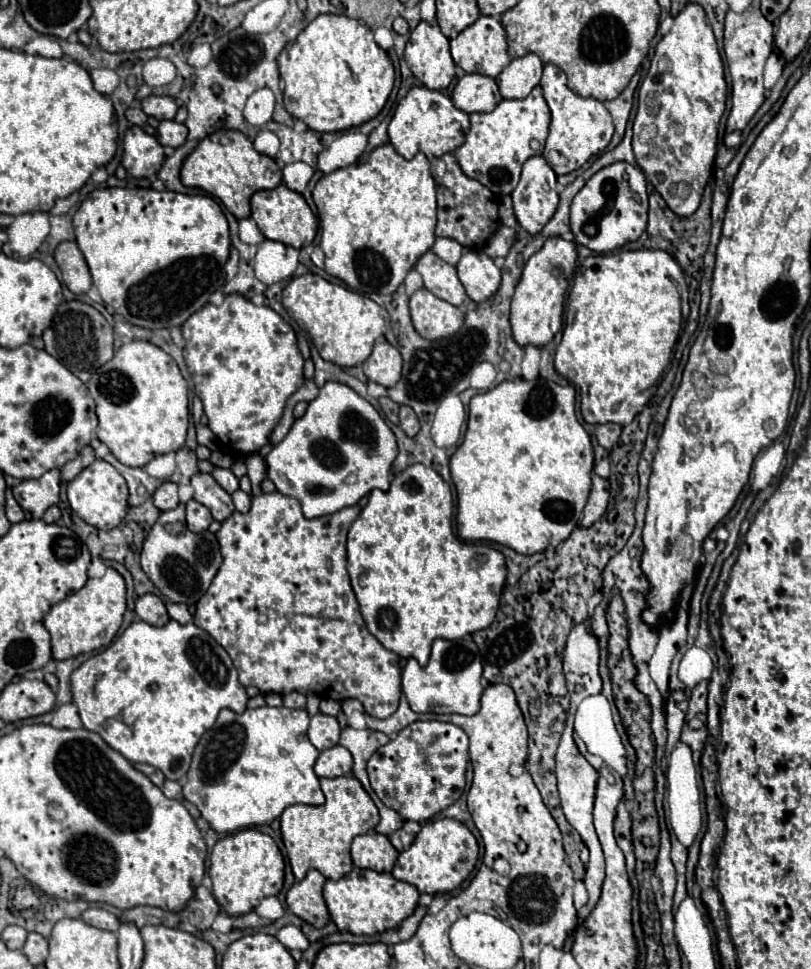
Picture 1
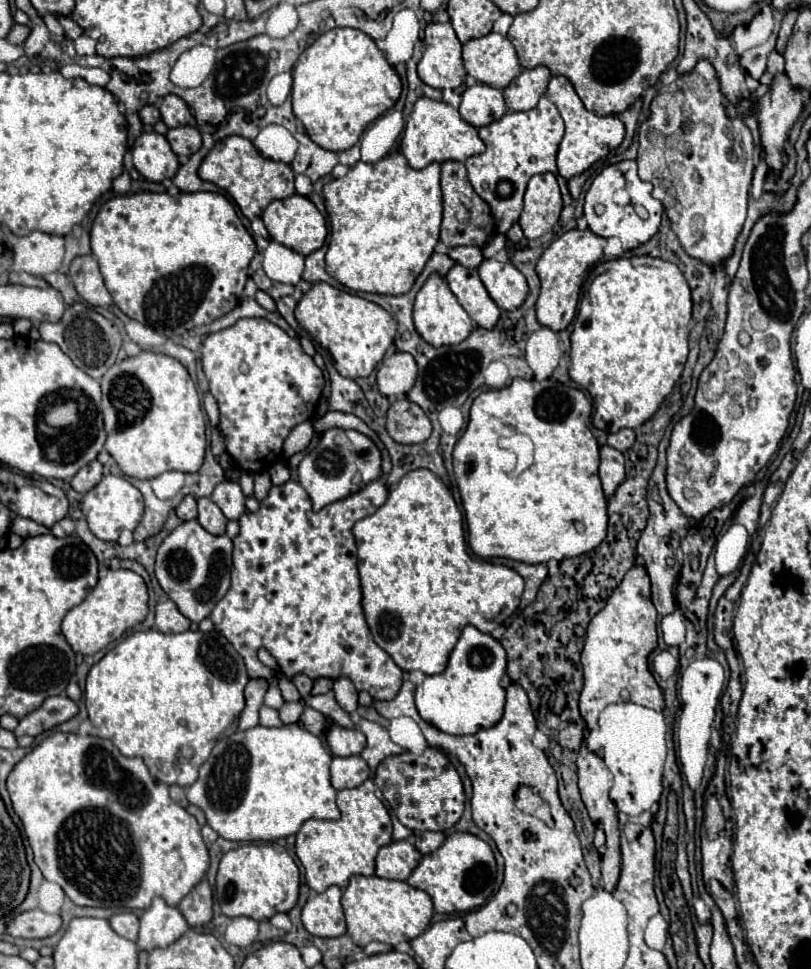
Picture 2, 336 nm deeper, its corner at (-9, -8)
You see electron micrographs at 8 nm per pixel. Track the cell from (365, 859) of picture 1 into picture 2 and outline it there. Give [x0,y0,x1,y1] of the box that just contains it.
[375,841,421,881]

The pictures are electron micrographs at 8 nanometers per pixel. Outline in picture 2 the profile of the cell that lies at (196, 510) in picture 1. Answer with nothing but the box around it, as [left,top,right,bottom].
[197,499,227,535]

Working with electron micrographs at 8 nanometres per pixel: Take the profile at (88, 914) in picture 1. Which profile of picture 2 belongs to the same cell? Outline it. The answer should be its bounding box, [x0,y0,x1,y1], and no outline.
[109,913,139,941]

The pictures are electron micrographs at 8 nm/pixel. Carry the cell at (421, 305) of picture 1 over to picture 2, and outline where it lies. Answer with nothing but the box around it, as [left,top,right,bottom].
[413,273,473,347]

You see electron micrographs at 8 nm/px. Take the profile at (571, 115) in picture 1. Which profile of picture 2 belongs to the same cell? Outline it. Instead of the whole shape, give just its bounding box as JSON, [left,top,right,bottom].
[545,77,625,179]

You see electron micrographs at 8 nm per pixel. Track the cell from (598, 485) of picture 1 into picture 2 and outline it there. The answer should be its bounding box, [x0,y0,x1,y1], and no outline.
[599,445,625,497]

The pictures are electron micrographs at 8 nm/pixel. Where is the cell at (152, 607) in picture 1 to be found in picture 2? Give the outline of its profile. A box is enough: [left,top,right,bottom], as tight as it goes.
[155,599,191,633]

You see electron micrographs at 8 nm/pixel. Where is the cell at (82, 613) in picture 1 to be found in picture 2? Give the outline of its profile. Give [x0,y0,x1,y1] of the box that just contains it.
[63,569,149,655]

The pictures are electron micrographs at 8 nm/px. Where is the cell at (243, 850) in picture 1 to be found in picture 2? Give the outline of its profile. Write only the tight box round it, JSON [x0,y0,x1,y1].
[217,845,299,921]

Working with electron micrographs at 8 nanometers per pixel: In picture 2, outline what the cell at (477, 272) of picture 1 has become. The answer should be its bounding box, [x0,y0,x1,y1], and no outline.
[479,259,529,311]

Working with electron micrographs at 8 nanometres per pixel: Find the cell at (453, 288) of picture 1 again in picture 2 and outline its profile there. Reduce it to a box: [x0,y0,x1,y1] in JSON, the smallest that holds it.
[447,265,501,329]

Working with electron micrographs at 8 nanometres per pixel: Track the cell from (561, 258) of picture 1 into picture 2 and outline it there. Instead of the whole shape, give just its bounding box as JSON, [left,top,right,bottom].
[537,229,607,331]

